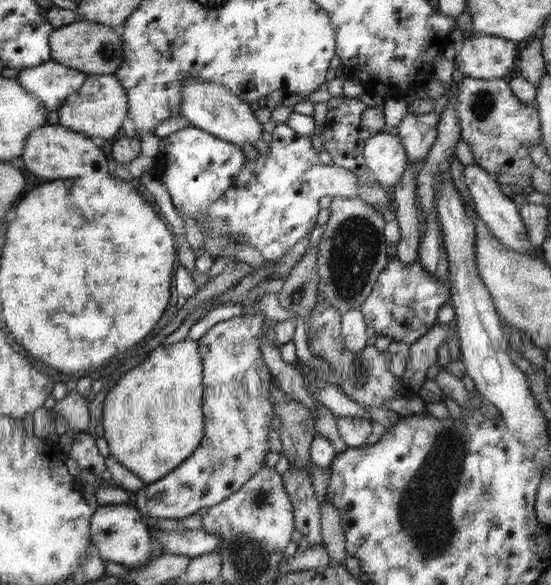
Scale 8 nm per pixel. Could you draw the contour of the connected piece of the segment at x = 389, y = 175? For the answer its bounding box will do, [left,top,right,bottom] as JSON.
[363,131,408,189]

